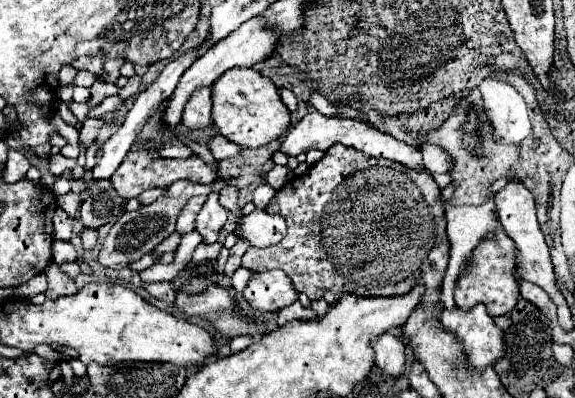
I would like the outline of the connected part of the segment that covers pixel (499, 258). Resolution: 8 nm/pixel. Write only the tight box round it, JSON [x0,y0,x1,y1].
[455,229,519,317]

